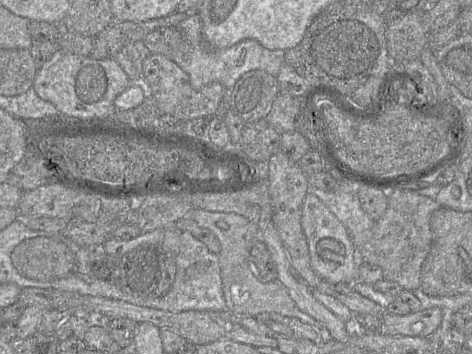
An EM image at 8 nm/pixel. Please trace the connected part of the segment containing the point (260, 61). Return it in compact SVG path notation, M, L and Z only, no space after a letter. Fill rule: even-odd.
M252 39L243 40L225 49L208 48L205 42L204 46L192 46L184 40L173 48L171 60L186 72L194 89L200 89L211 82L219 82L228 90L233 88L243 74L251 70L262 70L276 77L285 63L285 51L269 50Z

